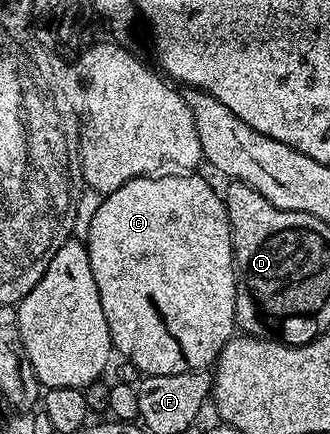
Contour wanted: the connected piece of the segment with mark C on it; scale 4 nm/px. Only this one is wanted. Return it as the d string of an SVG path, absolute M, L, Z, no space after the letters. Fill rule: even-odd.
M180 171L172 175L176 177L164 176L168 175L135 177L122 183L122 187L118 187L118 191L107 194L101 200L98 212L94 214L86 238L90 271L94 271L94 283L98 283L98 299L102 299L102 315L106 315L106 323L110 327L112 348L119 356L121 353L134 368L141 369L141 374L149 377L207 370L219 357L224 344L232 340L234 330L237 328L236 256L232 253L232 228L223 196L212 190L212 185L206 178L192 177L196 175L191 172Z

